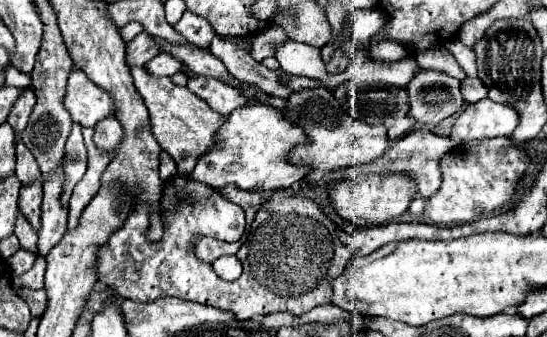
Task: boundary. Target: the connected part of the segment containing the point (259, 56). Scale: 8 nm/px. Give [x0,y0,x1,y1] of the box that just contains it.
[251,26,289,62]

